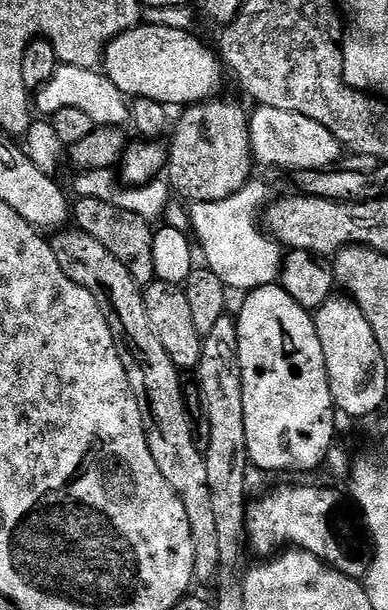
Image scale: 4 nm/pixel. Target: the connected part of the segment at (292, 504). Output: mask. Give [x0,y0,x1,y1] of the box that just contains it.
[246,488,367,582]

